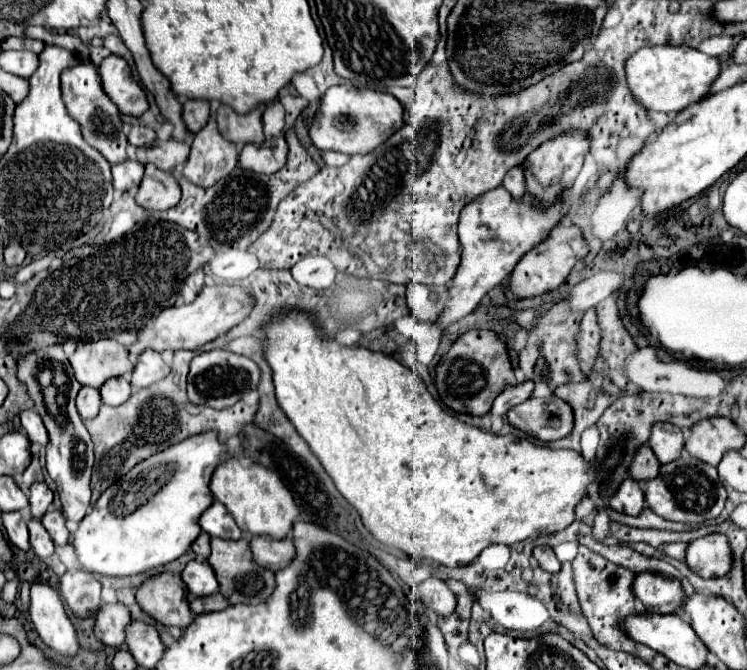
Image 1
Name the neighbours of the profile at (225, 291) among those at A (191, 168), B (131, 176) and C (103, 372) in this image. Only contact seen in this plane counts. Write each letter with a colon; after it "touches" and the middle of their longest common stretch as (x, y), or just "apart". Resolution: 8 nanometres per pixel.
A: apart
B: apart
C: touches (129, 354)

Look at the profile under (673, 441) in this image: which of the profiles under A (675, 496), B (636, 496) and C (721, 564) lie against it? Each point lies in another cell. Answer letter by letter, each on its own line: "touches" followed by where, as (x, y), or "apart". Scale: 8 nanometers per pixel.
A: touches (673, 459)
B: apart
C: apart

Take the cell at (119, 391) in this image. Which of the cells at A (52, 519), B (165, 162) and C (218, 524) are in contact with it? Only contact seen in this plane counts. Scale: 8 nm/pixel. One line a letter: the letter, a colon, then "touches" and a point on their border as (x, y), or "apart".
A: apart
B: apart
C: apart

